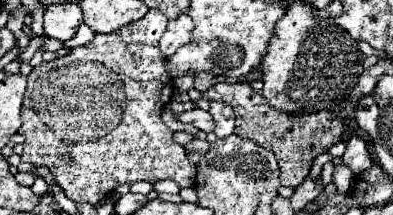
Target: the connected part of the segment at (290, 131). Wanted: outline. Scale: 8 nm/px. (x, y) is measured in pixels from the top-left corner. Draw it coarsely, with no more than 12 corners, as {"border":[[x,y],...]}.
{"border":[[219,81],[203,99],[231,105],[235,135],[269,149],[293,189],[341,141],[343,121],[289,117],[247,81]]}

